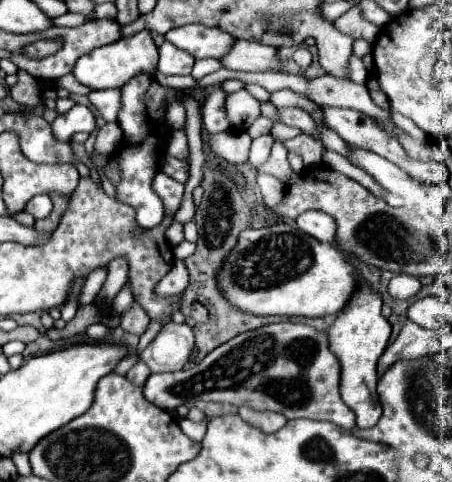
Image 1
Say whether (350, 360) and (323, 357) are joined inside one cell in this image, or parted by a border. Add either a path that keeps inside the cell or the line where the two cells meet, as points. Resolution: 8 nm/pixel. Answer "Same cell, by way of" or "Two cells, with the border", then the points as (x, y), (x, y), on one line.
Two cells, with the border (327, 332), (330, 349), (332, 353), (336, 354), (341, 365), (340, 393), (345, 404), (354, 412), (356, 428)

